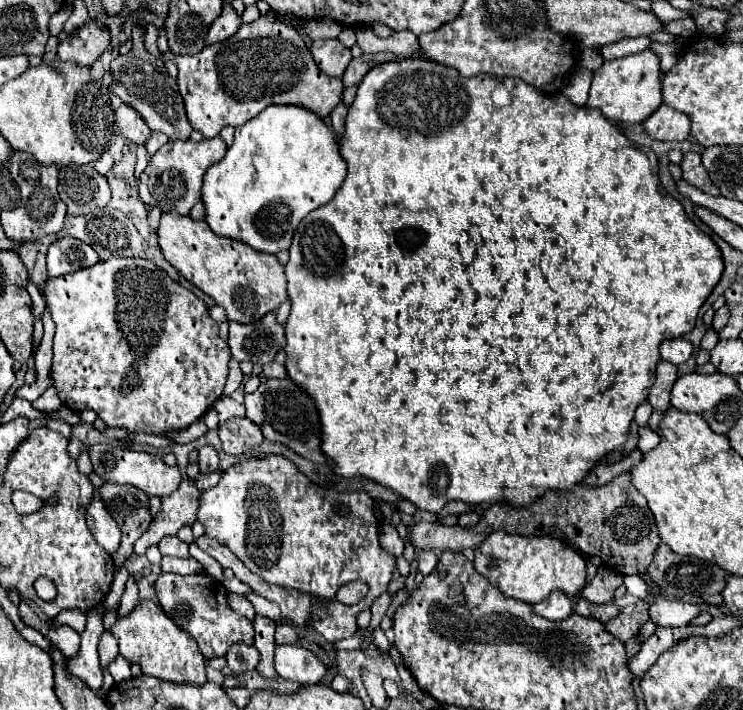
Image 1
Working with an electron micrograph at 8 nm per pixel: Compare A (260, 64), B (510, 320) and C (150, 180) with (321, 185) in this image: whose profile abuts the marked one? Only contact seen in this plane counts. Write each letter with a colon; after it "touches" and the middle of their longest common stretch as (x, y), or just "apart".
A: touches (283, 104)
B: touches (327, 201)
C: touches (206, 172)

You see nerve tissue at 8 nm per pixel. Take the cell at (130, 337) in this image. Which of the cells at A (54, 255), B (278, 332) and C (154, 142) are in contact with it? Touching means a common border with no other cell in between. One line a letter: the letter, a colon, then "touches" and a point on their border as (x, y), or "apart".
A: touches (73, 271)
B: touches (229, 349)
C: apart

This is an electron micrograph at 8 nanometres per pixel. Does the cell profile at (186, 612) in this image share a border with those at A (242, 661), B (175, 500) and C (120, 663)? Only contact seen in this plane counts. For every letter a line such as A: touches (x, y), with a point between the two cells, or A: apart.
A: touches (237, 643)
B: apart
C: apart

